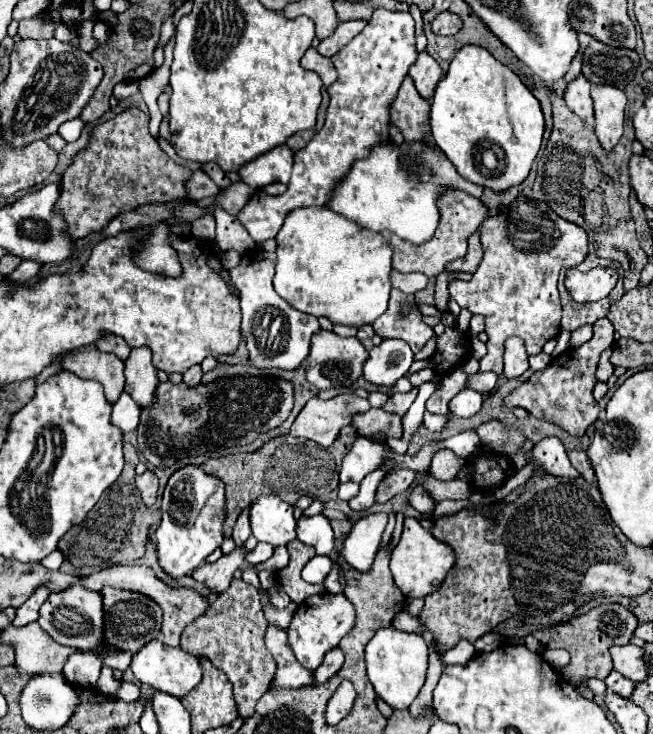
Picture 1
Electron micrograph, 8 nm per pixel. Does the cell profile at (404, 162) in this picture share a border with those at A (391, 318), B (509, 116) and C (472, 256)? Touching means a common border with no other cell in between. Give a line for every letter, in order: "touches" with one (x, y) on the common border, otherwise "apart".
A: apart
B: touches (456, 168)
C: apart

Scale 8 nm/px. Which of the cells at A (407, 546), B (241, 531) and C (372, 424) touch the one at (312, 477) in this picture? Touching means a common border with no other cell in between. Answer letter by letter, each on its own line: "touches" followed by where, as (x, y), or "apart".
A: apart
B: touches (236, 518)
C: touches (354, 429)

